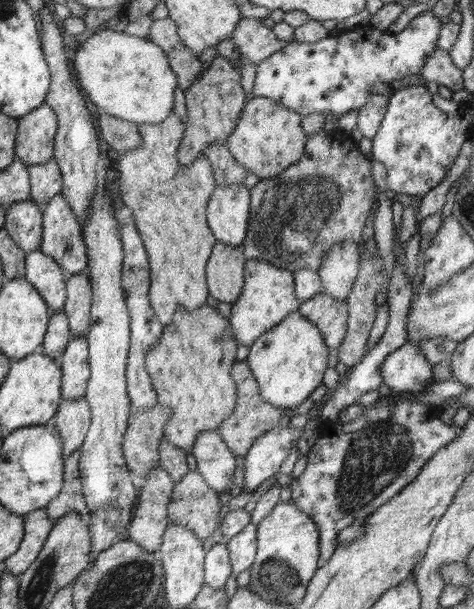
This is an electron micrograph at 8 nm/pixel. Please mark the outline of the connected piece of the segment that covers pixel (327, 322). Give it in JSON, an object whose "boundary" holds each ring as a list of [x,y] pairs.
{"boundary":[[[324,291],[315,296],[301,303],[299,313],[320,330],[329,349],[336,349],[342,343],[347,330],[346,302],[338,301]]]}

